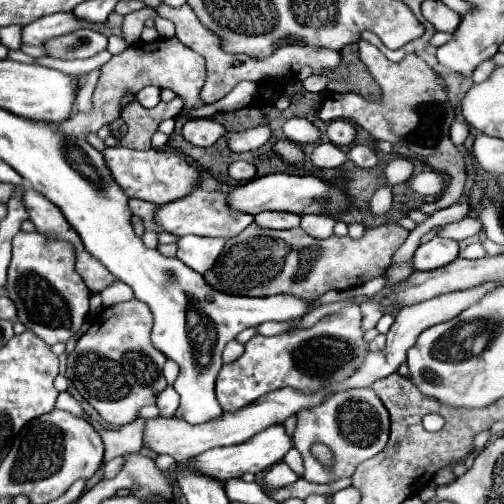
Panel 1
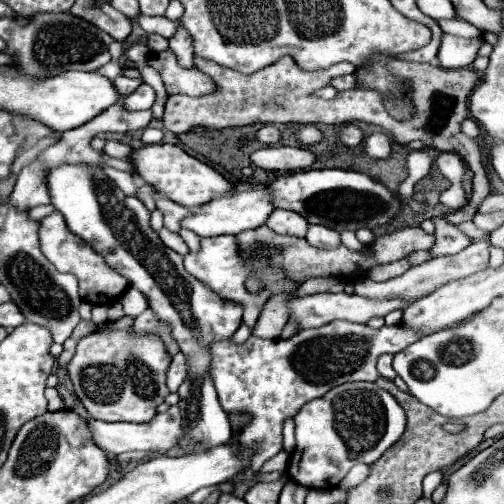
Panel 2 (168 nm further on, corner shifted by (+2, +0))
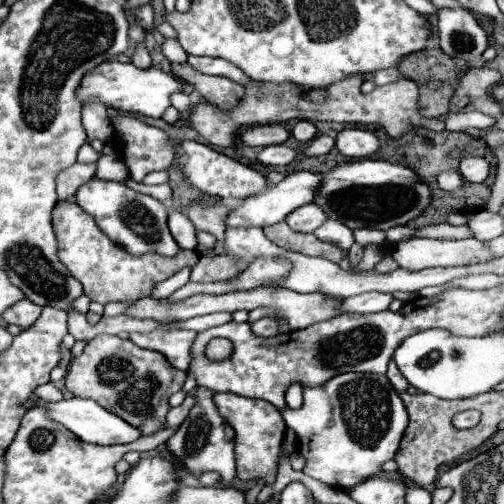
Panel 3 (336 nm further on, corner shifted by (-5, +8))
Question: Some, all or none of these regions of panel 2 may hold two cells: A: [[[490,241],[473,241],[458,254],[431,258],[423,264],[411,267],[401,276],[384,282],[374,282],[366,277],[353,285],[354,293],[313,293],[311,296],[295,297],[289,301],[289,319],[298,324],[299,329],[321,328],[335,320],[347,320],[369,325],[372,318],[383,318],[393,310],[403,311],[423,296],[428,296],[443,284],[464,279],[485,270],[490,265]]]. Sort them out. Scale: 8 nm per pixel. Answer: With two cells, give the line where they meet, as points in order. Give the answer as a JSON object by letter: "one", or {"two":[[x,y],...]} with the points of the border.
{"A":{"two":[[354,293],[373,298],[400,296],[415,300]]}}

